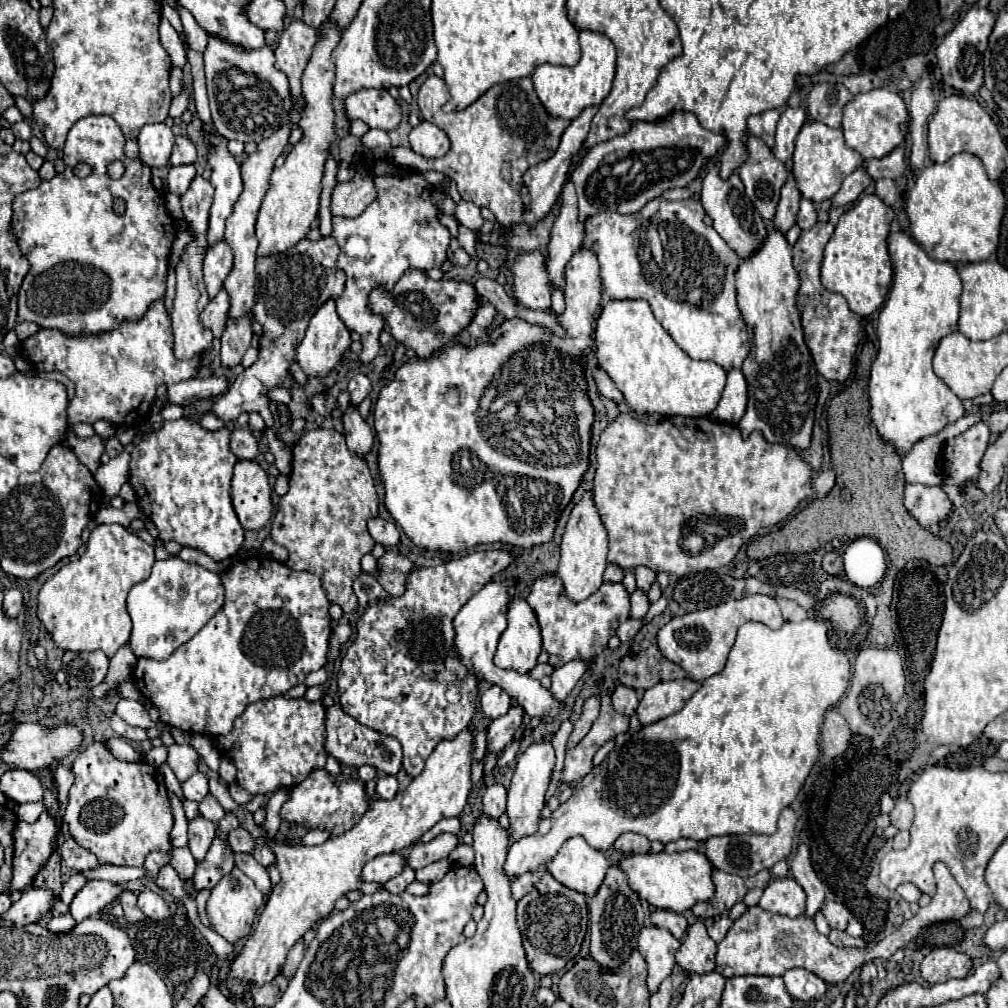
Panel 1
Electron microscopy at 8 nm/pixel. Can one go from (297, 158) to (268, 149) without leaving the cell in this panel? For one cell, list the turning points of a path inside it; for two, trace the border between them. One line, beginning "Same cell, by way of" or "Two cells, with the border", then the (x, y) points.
Two cells, with the border (285, 153), (287, 152), (289, 146)

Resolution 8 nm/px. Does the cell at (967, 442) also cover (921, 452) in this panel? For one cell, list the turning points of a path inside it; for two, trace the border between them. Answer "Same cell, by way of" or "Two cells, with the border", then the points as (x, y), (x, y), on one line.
Two cells, with the border (946, 479), (941, 463), (946, 441), (962, 434), (967, 428), (970, 428), (978, 421), (985, 421)

